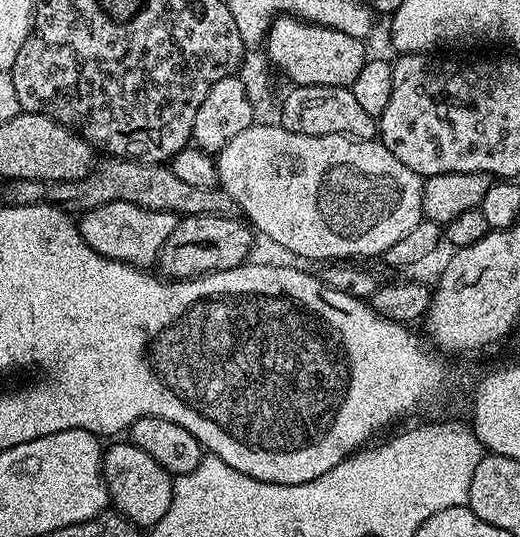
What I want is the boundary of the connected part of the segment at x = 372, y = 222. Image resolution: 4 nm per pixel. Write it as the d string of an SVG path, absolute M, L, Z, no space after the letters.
M254 122L231 142L226 142L214 159L219 187L234 198L243 219L259 235L261 232L269 236L278 247L304 260L348 262L360 258L356 256L383 257L394 242L406 238L424 219L424 180L410 166L402 166L379 139L354 140L342 134L311 136L291 132L276 122Z

